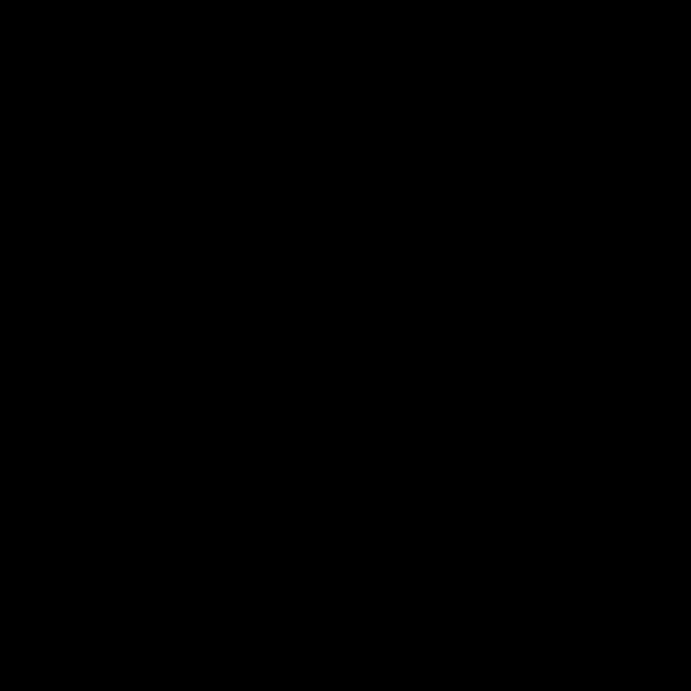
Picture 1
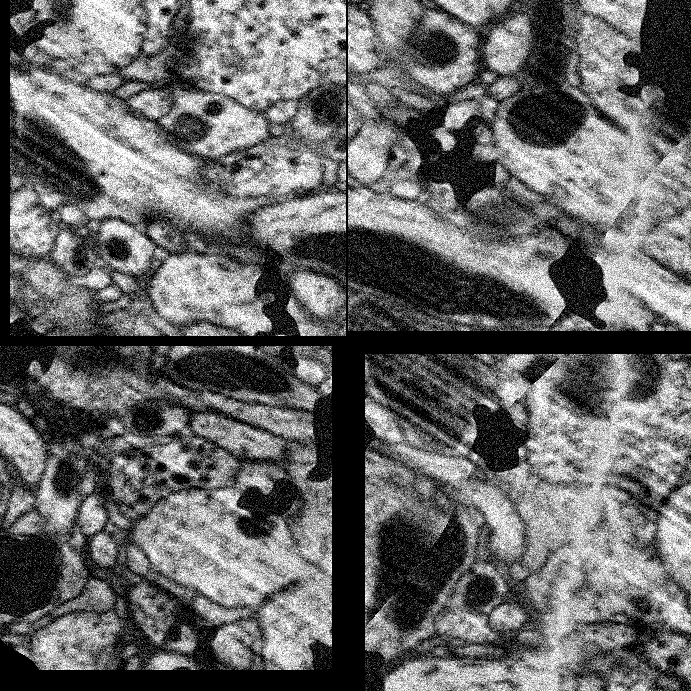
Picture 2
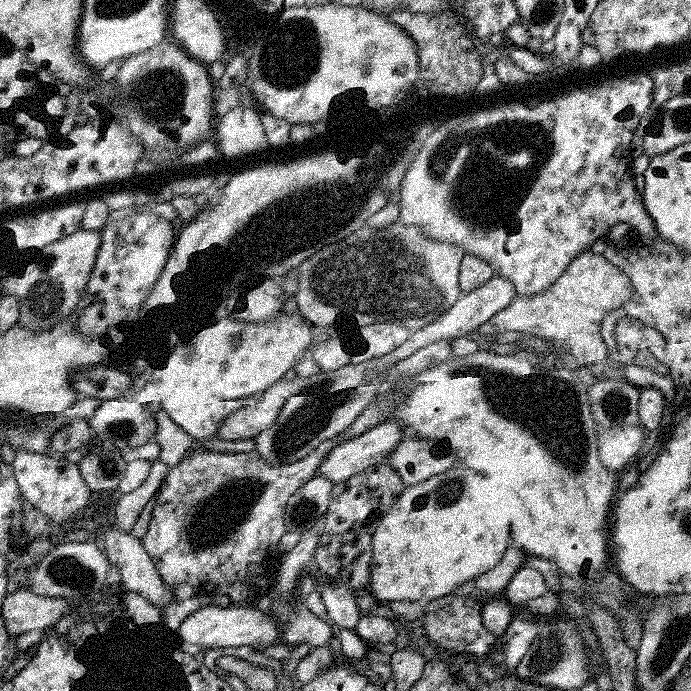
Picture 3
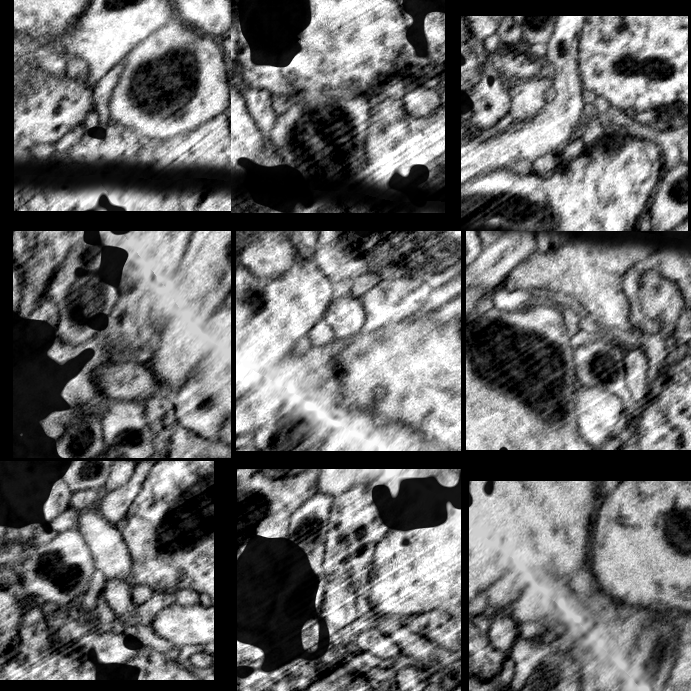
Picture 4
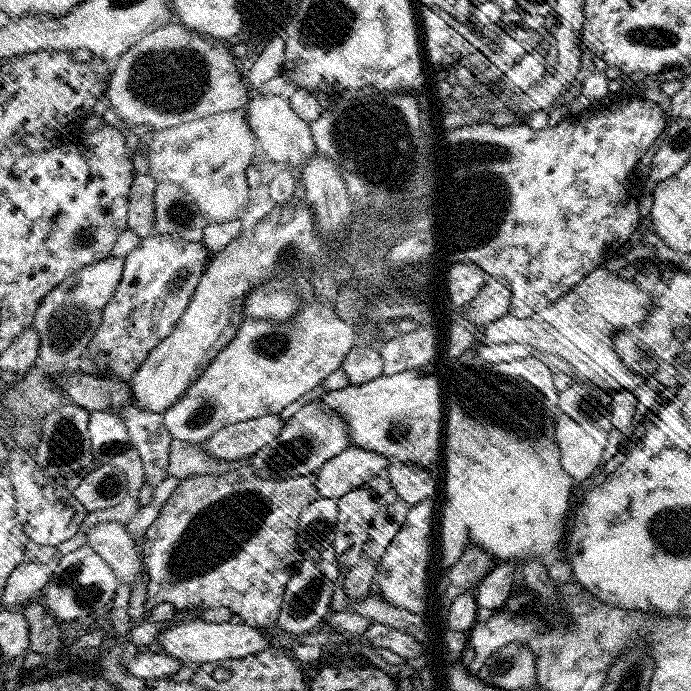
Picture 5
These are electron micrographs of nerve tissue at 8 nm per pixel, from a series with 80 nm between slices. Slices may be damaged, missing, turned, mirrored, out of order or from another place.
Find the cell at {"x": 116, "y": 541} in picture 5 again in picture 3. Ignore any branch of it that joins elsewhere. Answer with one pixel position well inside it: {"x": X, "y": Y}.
{"x": 138, "y": 573}

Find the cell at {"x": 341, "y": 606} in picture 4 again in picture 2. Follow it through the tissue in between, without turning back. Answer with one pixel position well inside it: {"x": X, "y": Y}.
{"x": 91, "y": 517}

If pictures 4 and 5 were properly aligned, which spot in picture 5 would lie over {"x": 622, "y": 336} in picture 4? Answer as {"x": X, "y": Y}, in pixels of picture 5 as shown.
{"x": 608, "y": 383}

